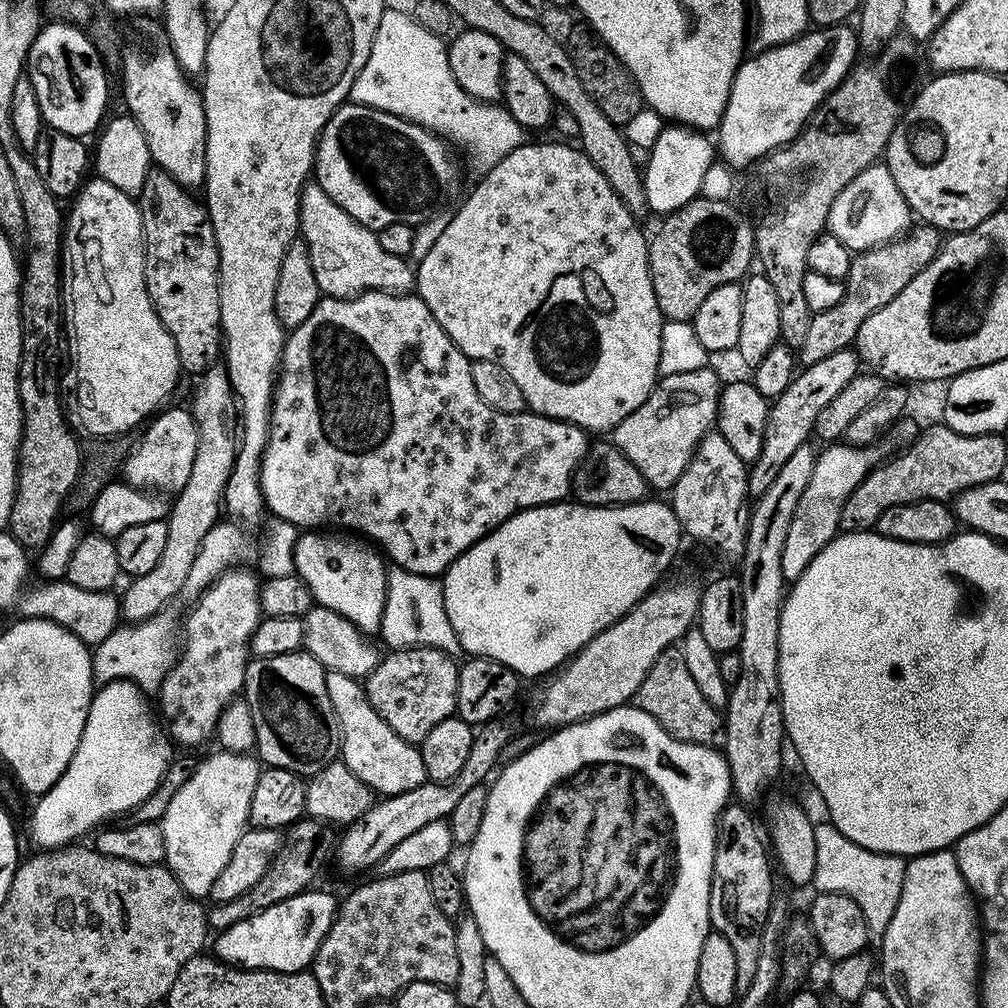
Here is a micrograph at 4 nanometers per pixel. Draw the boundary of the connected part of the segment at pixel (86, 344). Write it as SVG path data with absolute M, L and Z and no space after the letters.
M99 178L89 179L75 200L72 216L70 212L66 220L71 229L66 236L66 260L72 263L72 285L67 285L66 292L72 295L70 332L76 335L76 412L92 438L116 438L140 423L143 425L165 403L163 400L171 394L182 369L174 338L164 329L148 293L139 203L122 194L118 186L110 186L110 182Z

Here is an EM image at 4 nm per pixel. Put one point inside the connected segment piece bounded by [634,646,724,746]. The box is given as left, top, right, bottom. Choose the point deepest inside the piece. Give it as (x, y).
(669, 694)

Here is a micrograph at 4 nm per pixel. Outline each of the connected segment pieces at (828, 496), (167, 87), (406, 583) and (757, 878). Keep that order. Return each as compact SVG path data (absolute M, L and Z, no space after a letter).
M832 442L825 452L816 457L814 474L810 483L802 490L794 518L790 522L790 534L786 534L786 546L782 550L782 574L785 581L791 582L800 577L810 566L810 562L841 531L840 515L846 506L846 498L868 477L868 473L881 463L879 447L857 446L847 442Z
M172 54L164 56L152 56L149 60L140 60L137 64L125 63L122 71L124 80L124 100L128 103L127 111L132 119L138 122L138 126L146 134L146 142L150 146L153 165L158 166L159 171L170 174L183 187L196 190L204 182L204 163L206 162L206 142L208 141L208 127L206 126L206 114L204 102L199 91L192 89L189 77L181 67L178 58Z
M395 566L388 568L388 593L379 633L382 637L384 636L385 642L389 644L387 647L392 650L397 648L440 648L453 658L459 657L462 652L458 638L454 634L454 626L450 626L450 618L446 614L443 583L430 576L407 572L405 568Z
M732 802L720 814L710 890L711 927L722 934L722 938L726 938L734 950L738 966L737 993L750 990L750 982L754 982L764 941L764 927L774 903L772 895L776 892L776 884L772 881L774 864L770 859L769 845L762 835L761 825L759 828L755 818L748 812L751 811L745 805Z

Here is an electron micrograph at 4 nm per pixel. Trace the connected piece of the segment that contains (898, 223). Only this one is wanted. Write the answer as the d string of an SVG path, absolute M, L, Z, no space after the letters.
M877 162L860 171L835 198L827 215L827 231L853 253L858 253L902 236L911 227L910 218L911 208L902 198L888 166Z

